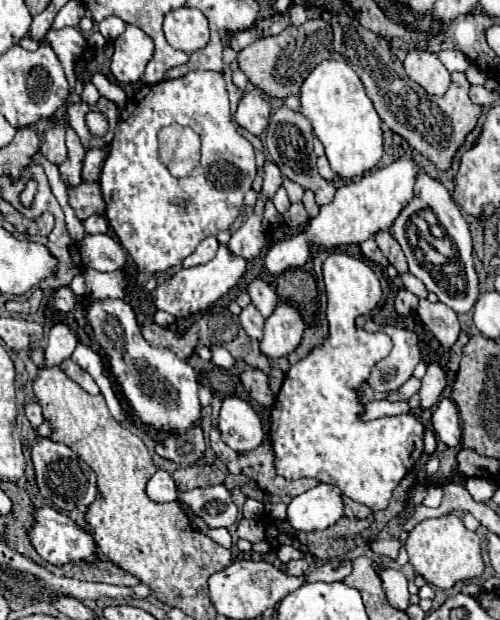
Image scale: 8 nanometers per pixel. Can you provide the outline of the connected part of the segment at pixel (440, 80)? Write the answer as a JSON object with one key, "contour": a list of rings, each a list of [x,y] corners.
{"contour":[[[411,50],[405,56],[405,72],[407,76],[423,86],[427,94],[441,96],[449,88],[449,72],[441,64],[439,56],[429,50]]]}

